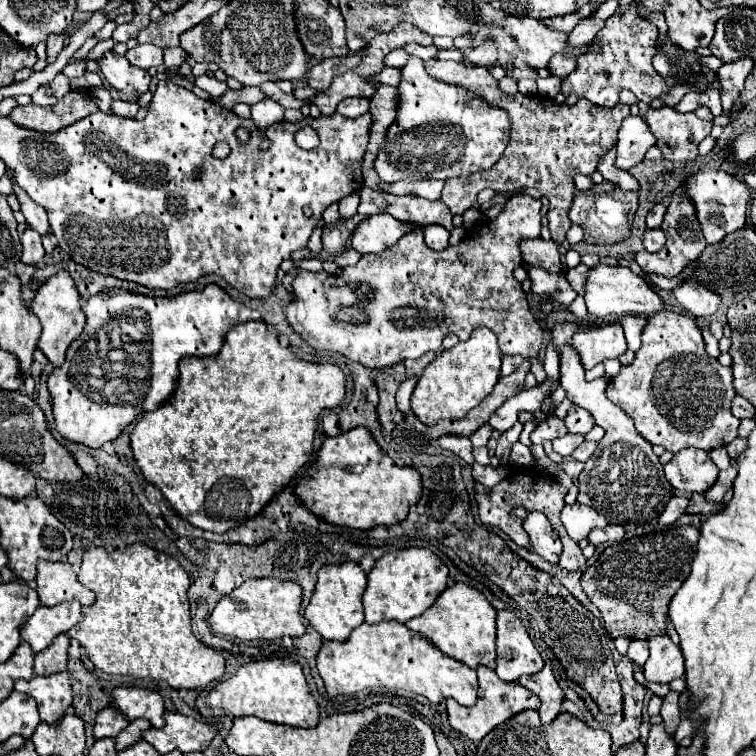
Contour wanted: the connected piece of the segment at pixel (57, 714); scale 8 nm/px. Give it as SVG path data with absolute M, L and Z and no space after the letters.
M51 674L51 676L33 676L31 680L17 680L15 690L35 698L41 720L53 724L61 720L71 706L71 684L69 674Z

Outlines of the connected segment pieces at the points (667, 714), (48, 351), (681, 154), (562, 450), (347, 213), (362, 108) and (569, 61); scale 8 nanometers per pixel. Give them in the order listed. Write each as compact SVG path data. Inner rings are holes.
M669 692L665 698L663 698L663 706L661 706L661 716L663 716L663 724L667 728L669 734L675 734L677 726L679 726L679 706L677 706L677 700L679 700L679 692Z
M57 272L55 276L51 276L35 294L29 312L33 312L41 326L43 326L43 334L39 340L39 350L45 354L45 358L53 364L53 366L61 366L65 362L65 352L71 346L73 340L79 338L83 324L85 324L85 314L81 312L81 296L77 292L77 286L73 282L73 278L67 272Z
M653 108L653 116L645 114L657 146L665 160L687 162L697 158L697 146L711 134L713 124L695 116L695 112L681 114L675 108Z
M565 434L565 436L557 438L557 440L553 440L553 450L555 450L557 454L561 454L561 456L571 456L571 452L573 452L583 440L585 440L585 438L579 436L579 434Z
M353 193L339 201L339 213L343 219L351 218L357 213L357 207L360 203L358 193Z
M347 98L337 106L337 112L341 112L347 118L357 118L369 110L367 98Z
M553 56L553 60L549 60L551 76L565 78L573 72L573 68L577 68L577 58L565 58L563 60L563 56Z

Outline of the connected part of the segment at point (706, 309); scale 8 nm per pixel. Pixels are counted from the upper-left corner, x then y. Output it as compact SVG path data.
M689 280L683 286L677 286L673 290L673 294L675 294L677 302L685 310L689 310L695 318L711 316L721 304L721 298L717 294L713 294L709 288L705 288L703 284L699 284L695 280Z

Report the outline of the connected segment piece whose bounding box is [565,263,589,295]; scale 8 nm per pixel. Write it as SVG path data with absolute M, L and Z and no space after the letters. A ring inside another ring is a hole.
M580 263L578 266L571 268L565 275L573 290L579 295L583 295L583 288L588 271L589 268L585 264Z

